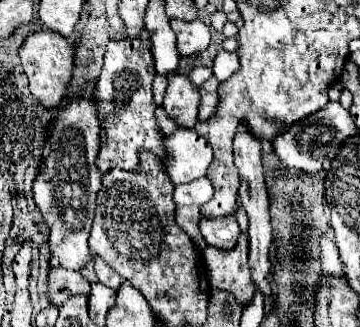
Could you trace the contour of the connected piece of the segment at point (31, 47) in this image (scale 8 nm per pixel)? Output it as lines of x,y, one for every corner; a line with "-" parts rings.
38,30
26,38
26,42
20,48
20,62
24,68
24,74
28,76
28,88
30,94
48,110
58,108
62,98
66,96
68,82
72,78
72,66
74,66
74,46
62,38
60,34
54,34
52,30

